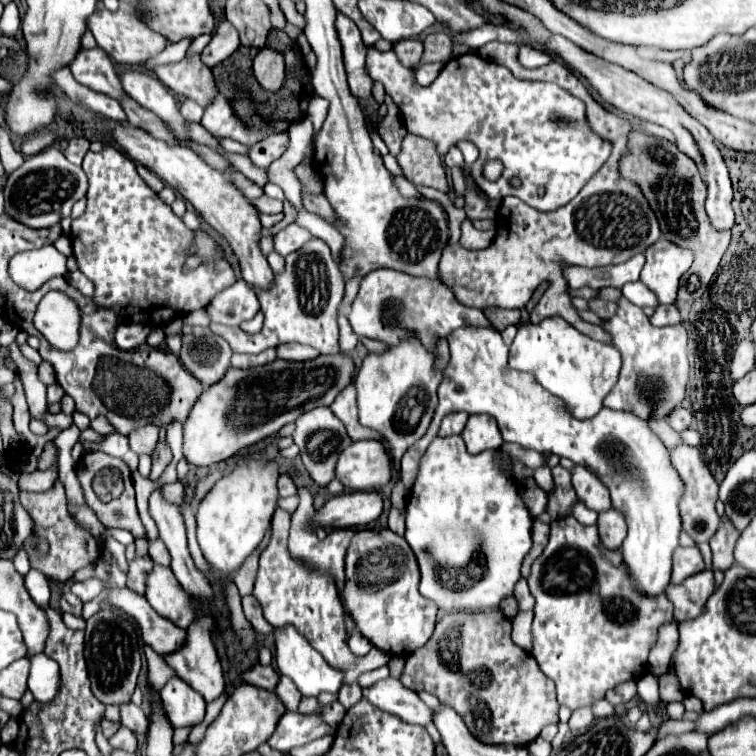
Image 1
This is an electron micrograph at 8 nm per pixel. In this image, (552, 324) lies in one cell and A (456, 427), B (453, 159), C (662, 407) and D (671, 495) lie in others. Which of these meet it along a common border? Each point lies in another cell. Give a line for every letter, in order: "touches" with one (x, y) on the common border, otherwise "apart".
A: apart
B: apart
C: touches (618, 374)
D: touches (547, 390)

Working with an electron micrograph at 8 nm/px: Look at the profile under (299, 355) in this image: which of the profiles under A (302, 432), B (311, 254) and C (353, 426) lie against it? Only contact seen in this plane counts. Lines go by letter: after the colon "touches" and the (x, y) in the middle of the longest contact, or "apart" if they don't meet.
A: apart
B: touches (301, 344)
C: apart

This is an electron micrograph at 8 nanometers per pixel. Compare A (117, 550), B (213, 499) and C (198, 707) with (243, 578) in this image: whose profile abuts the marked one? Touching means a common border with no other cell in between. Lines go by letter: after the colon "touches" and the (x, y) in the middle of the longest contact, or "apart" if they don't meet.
A: apart
B: touches (252, 552)
C: apart

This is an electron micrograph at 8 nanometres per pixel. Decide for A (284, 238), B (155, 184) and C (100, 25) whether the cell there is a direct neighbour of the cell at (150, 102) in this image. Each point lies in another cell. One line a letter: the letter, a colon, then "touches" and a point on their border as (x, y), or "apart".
A: apart
B: apart
C: touches (132, 66)

